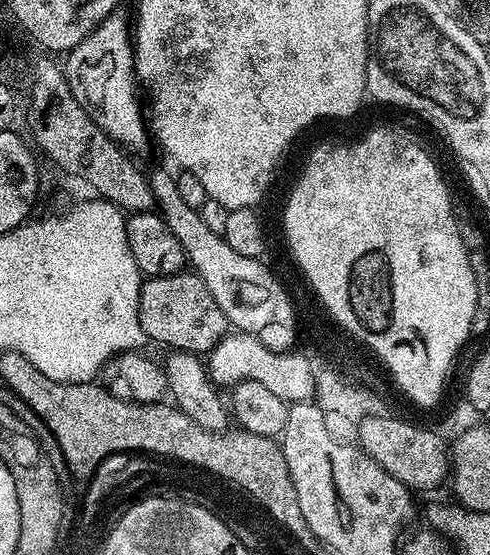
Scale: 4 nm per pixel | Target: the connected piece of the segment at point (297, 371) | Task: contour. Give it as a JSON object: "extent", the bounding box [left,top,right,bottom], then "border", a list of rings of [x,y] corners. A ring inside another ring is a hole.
{"extent":[207,333,315,403],"border":[[[229,333],[213,351],[208,352],[207,370],[218,388],[231,389],[243,381],[259,381],[259,385],[271,389],[271,393],[285,403],[303,403],[314,398],[315,377],[312,376],[310,356],[296,355],[295,352],[293,349],[272,351],[253,335]]]}

